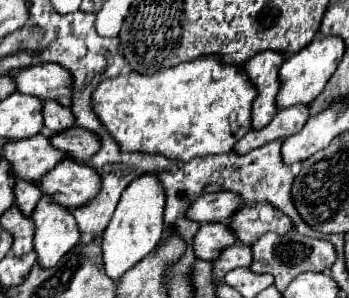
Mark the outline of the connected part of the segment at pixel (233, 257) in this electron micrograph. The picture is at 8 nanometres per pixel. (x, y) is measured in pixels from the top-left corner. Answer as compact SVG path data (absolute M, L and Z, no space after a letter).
M233 244L221 252L221 256L213 262L213 276L221 280L229 270L251 266L251 248L245 244Z

